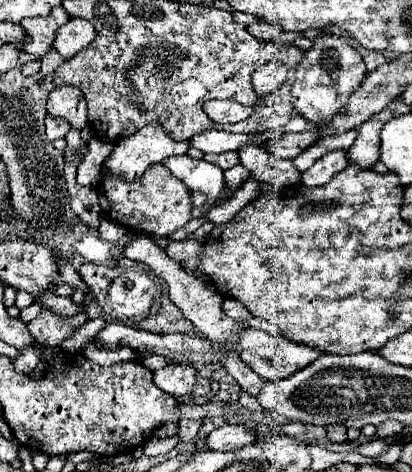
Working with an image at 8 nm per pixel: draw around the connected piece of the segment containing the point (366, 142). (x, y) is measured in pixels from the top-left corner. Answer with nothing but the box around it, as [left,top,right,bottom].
[347,107,393,169]

